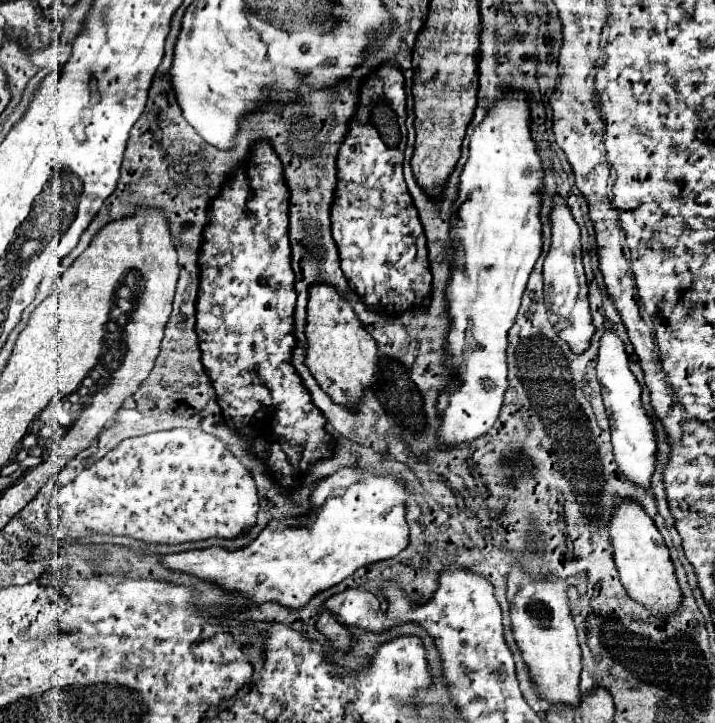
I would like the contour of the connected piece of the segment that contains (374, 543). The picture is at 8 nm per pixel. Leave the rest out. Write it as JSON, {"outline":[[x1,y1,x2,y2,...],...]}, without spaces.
{"outline":[[346,465,336,473,314,483,312,495,308,497,312,509,308,513,310,525,284,527,282,521,270,521,254,541,236,551,228,551,224,547,208,547,208,549,192,549,182,553,164,555,162,563,176,571,186,571,204,581,218,583,226,589,238,591,240,595,252,599,254,603,276,601,280,605,288,605,292,609,302,607,312,595,318,591,330,589,352,575,356,569,392,559,408,545,408,523,406,523,406,485,392,475,374,475,368,469,358,465]]}

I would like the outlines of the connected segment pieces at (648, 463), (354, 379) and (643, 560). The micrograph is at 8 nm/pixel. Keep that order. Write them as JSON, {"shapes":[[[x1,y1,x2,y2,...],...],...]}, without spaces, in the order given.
{"shapes":[[[604,319,604,333,600,339,600,349,598,349,598,381,602,385,602,399,604,407,610,419,610,431,612,431,612,445,614,445,614,459,620,467,620,471,632,479,634,483,642,485,648,489,650,477,654,471,656,463,656,441,654,441,654,427,642,409,640,403,640,385,632,371,628,369,628,355,624,349,622,339,618,337,616,329,608,319]],[[314,283,310,285,308,293,308,307,306,307,306,367,318,381,318,385,332,397,332,401,356,407,362,389,376,381,376,341,370,337,366,327,362,327,362,321,358,321,358,315,354,309,350,309,350,303,344,301,344,297,326,283]],[[624,499,622,503,614,505,614,515,608,521,608,533,620,581,630,597,646,605,652,615,670,615,672,611,676,611,682,595,674,577,674,565,670,561,670,553,664,545,660,531,656,529,644,507,638,505,638,501,634,499]]]}

